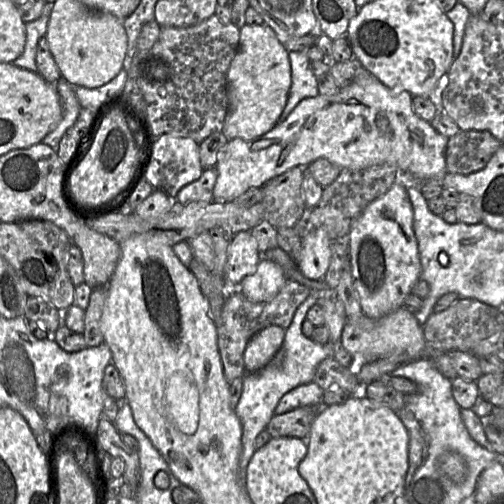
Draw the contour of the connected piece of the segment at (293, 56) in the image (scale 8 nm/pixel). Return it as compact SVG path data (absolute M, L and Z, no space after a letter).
M309 48L302 51L289 52L292 83L288 101L279 122L286 120L303 99L319 95L317 77L309 67L308 51Z

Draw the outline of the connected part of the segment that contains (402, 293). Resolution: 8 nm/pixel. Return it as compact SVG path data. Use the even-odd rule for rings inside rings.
M399 180L381 197L366 206L354 221L348 233L349 258L354 288L363 313L371 319L380 319L401 308L407 295L412 293L421 278L422 265L418 242L413 229L414 212L407 188Z

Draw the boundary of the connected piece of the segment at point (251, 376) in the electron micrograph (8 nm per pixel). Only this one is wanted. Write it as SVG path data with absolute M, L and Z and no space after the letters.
M330 289L311 291L308 298L297 308L291 325L286 329L283 346L275 357L260 371L246 373L243 377L242 393L234 407L242 425L242 452L239 466L243 484L245 484L246 467L252 455L258 450L254 446L255 439L266 429L275 415L274 410L279 400L290 390L312 382L319 363L334 356L335 344L319 344L302 332L302 324L306 320L309 309L316 304L318 298L324 296L334 297L334 291Z

